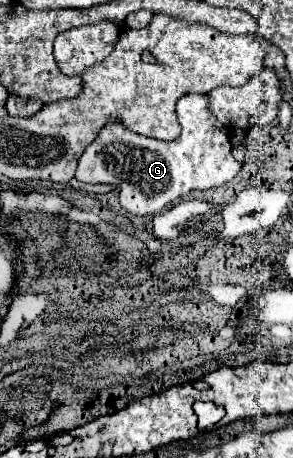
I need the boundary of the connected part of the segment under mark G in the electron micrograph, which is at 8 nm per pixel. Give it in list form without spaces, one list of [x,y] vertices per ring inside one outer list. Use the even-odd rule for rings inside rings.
[[[184,95],[176,101],[176,115],[178,123],[182,127],[182,133],[174,141],[158,141],[148,139],[144,135],[136,135],[134,131],[128,131],[120,121],[112,121],[100,129],[96,141],[86,147],[82,157],[78,159],[76,179],[84,183],[108,183],[118,189],[120,193],[120,205],[132,215],[146,217],[156,215],[162,211],[168,203],[174,203],[182,195],[188,195],[190,191],[202,191],[212,189],[228,183],[234,179],[234,175],[240,171],[242,163],[238,163],[232,155],[232,145],[228,141],[228,129],[216,121],[216,117],[208,111],[208,97],[206,95]]]

